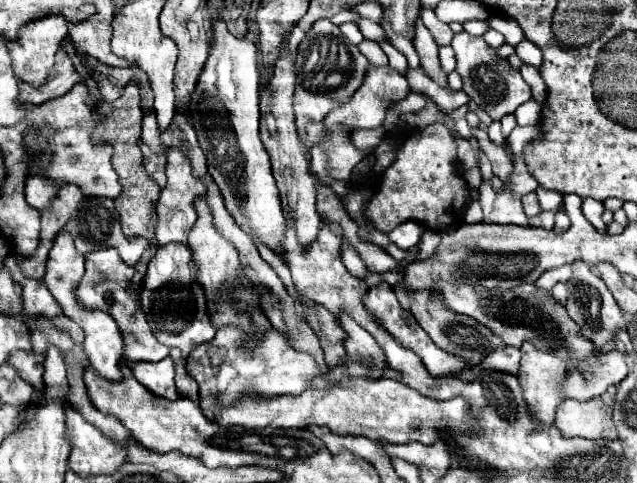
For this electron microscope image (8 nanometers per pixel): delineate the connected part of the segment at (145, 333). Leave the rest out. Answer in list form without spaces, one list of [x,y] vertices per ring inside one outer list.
[[[113,248],[85,254],[85,276],[79,286],[79,298],[83,298],[87,302],[87,306],[97,306],[97,308],[109,312],[113,316],[113,320],[117,322],[117,326],[123,330],[123,334],[131,336],[131,338],[125,338],[127,340],[125,354],[131,360],[159,362],[169,354],[169,348],[157,342],[157,338],[153,336],[153,332],[147,324],[141,298],[139,298],[139,294],[133,292],[133,274],[135,274],[135,268],[127,266],[121,260],[121,256],[117,254],[117,250],[113,250]]]

